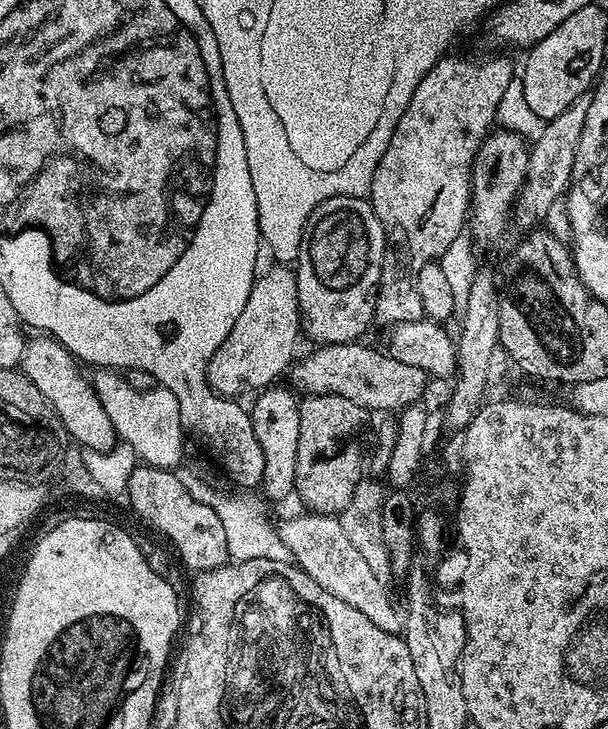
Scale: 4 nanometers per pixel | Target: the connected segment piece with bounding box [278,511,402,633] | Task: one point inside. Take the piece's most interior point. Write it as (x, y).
(318, 544)

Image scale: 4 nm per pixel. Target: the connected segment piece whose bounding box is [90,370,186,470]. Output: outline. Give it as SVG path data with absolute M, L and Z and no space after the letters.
M96 370L93 373L90 376L92 389L102 402L102 410L106 410L106 418L110 418L115 426L117 437L132 447L137 461L150 468L179 469L186 433L180 424L178 398L159 386L154 390L134 390L134 386L127 384L116 370Z

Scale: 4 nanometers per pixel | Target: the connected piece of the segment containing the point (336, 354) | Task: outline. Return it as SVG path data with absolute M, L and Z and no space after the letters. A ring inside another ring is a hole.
M365 342L350 344L322 344L313 347L309 356L295 361L290 368L291 387L297 393L310 396L341 396L350 398L350 402L359 408L376 412L392 412L404 409L421 399L424 387L430 384L430 377L418 370L418 366L409 366L407 362L398 362L390 358L387 351L371 348Z

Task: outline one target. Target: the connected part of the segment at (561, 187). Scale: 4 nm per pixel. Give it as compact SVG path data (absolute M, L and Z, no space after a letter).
M591 91L578 94L578 98L574 98L574 102L570 102L570 106L558 114L558 118L547 121L542 138L531 141L526 178L514 205L515 223L517 220L524 230L539 225L536 223L555 206L556 199L559 196L561 199L567 193L578 168L578 142L586 126L591 101Z

